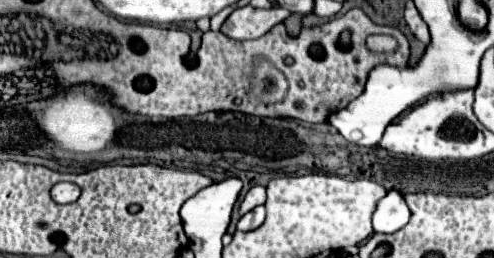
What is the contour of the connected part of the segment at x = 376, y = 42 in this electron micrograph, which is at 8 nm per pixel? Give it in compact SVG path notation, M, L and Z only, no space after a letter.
M371 35L367 37L367 47L375 53L387 53L387 51L397 49L397 41L389 35Z

